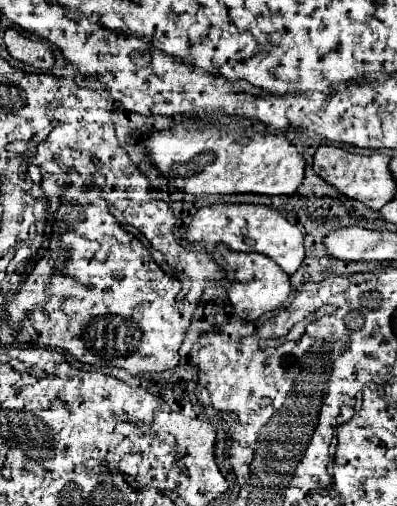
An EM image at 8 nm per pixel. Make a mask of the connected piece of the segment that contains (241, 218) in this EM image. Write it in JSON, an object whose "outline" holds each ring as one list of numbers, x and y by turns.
{"outline":[[214,204,200,208,188,226,186,238,190,244,204,246,204,250,214,250,218,244,224,244,234,252,260,252,282,266,286,274,294,274,304,260,300,228,296,224,290,224,286,216,268,206]]}

